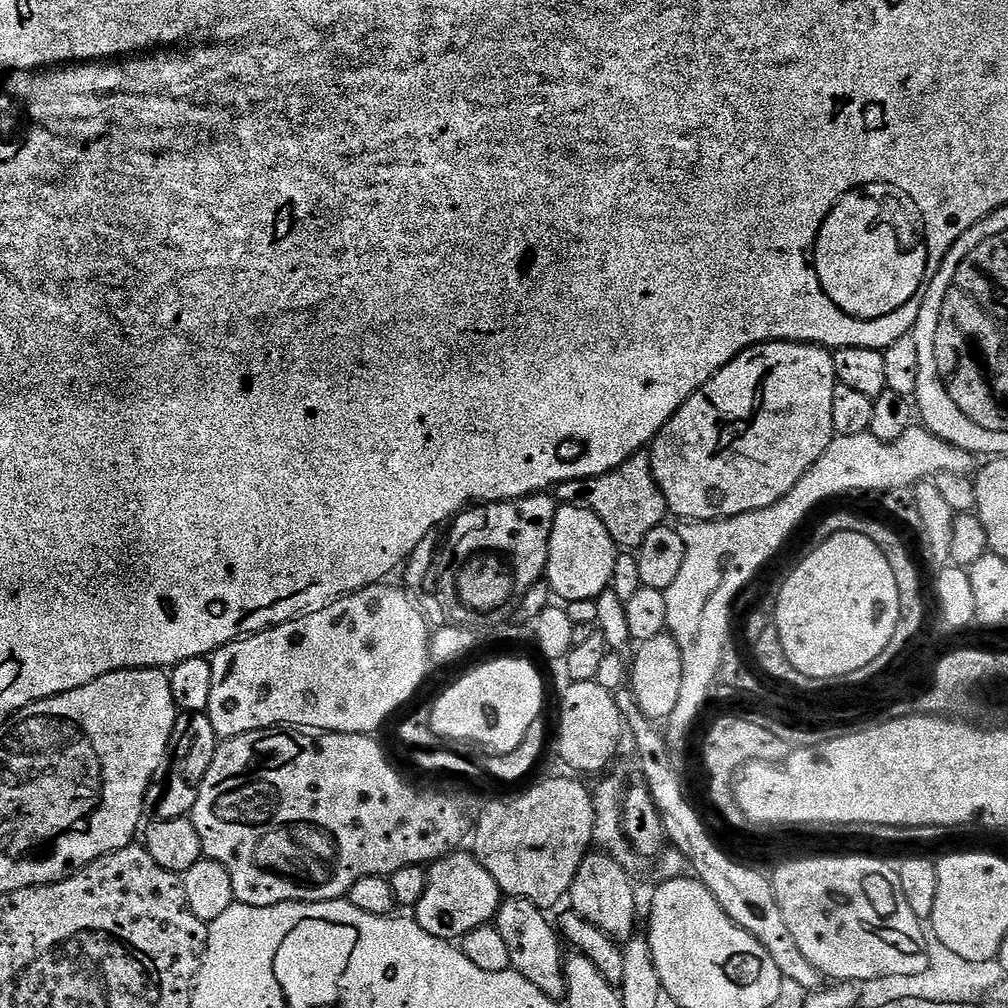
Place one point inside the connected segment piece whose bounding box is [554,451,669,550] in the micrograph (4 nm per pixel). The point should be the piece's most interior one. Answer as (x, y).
(628, 499)

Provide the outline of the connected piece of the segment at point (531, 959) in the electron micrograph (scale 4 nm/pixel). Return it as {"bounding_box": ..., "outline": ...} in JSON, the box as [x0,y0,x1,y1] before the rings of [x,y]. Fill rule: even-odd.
{"bounding_box":[494,896,568,1001],"outline":[[[509,896],[501,899],[494,926],[506,941],[506,950],[510,950],[512,968],[520,976],[521,981],[538,986],[547,996],[563,1001],[568,994],[564,977],[566,952],[560,949],[562,937],[557,925],[553,921],[551,924],[544,916],[547,916],[545,909],[539,908],[534,902]]]}

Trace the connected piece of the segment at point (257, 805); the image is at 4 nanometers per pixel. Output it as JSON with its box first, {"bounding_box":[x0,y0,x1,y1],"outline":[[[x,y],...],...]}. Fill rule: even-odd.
{"bounding_box":[190,726,465,906],"outline":[[[277,726],[275,728],[259,728],[253,732],[243,732],[241,736],[233,736],[225,739],[223,743],[217,747],[214,754],[214,762],[210,762],[210,770],[206,770],[206,778],[202,778],[202,786],[198,790],[198,802],[194,802],[190,819],[194,830],[198,830],[198,838],[204,847],[204,856],[210,860],[216,860],[222,866],[226,866],[226,870],[230,874],[230,882],[234,886],[234,894],[236,900],[242,904],[250,906],[274,906],[275,904],[285,904],[291,900],[339,900],[347,897],[348,891],[354,886],[354,882],[358,882],[358,878],[363,876],[387,876],[391,877],[393,872],[402,870],[402,866],[421,866],[431,865],[433,862],[442,859],[444,856],[451,856],[453,852],[461,847],[460,843],[465,843],[464,815],[463,809],[459,808],[464,802],[459,795],[453,794],[451,791],[437,790],[432,796],[428,796],[423,790],[422,793],[414,792],[400,777],[396,776],[389,768],[385,761],[388,757],[382,757],[380,751],[385,747],[381,741],[376,741],[375,735],[363,736],[362,734],[342,734],[341,732],[317,732],[312,730],[301,730],[295,726]]]}

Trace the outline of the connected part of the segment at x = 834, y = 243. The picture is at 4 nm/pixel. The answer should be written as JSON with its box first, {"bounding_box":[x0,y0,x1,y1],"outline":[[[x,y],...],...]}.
{"bounding_box":[812,190,928,320],"outline":[[[860,190],[850,192],[832,207],[818,230],[812,260],[816,263],[818,282],[822,282],[822,290],[828,292],[831,300],[837,301],[848,316],[873,320],[894,314],[894,310],[913,303],[921,295],[928,276],[928,253],[923,247],[907,252],[900,245],[895,226],[884,217],[883,206],[874,197],[864,194]]]}

